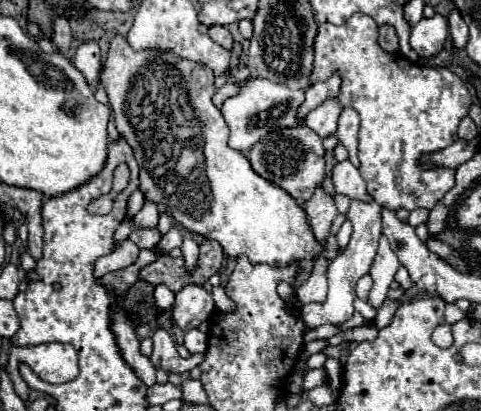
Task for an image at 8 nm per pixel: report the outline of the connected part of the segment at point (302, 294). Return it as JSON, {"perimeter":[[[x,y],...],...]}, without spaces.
{"perimeter":[[[317,257],[309,279],[295,289],[293,295],[301,305],[325,301],[325,297],[327,297],[327,263],[329,263],[329,259]]]}

